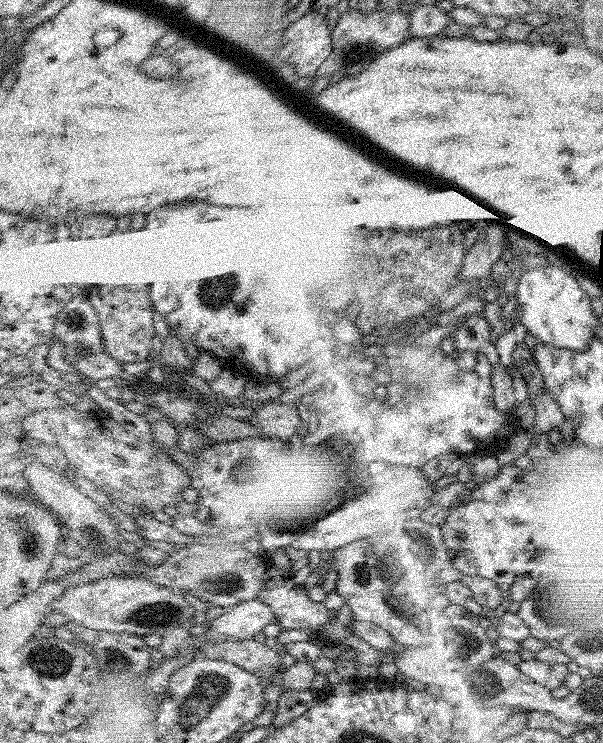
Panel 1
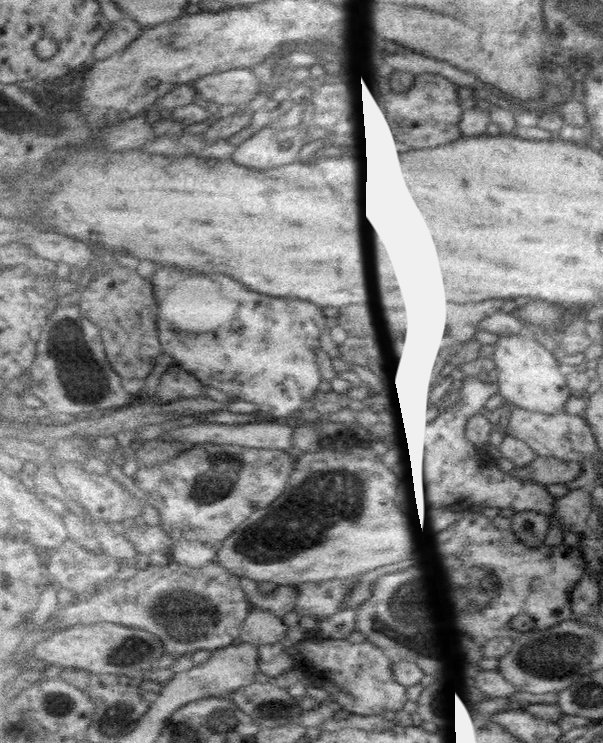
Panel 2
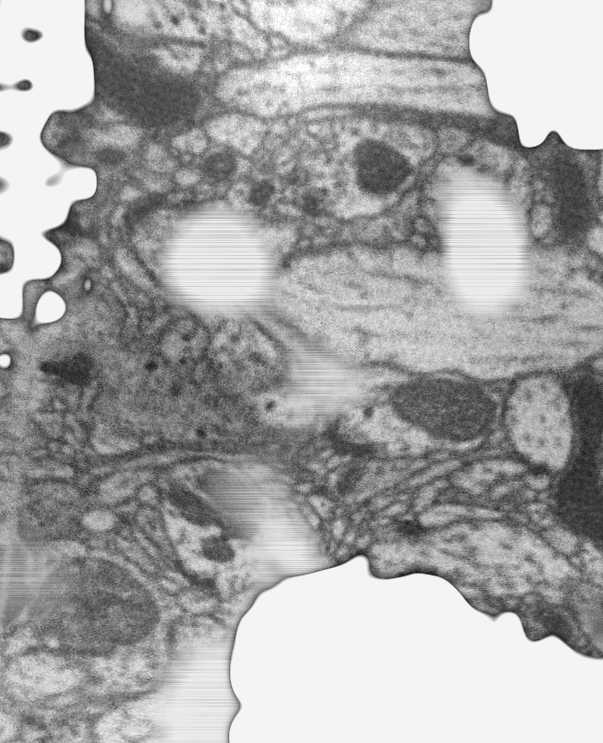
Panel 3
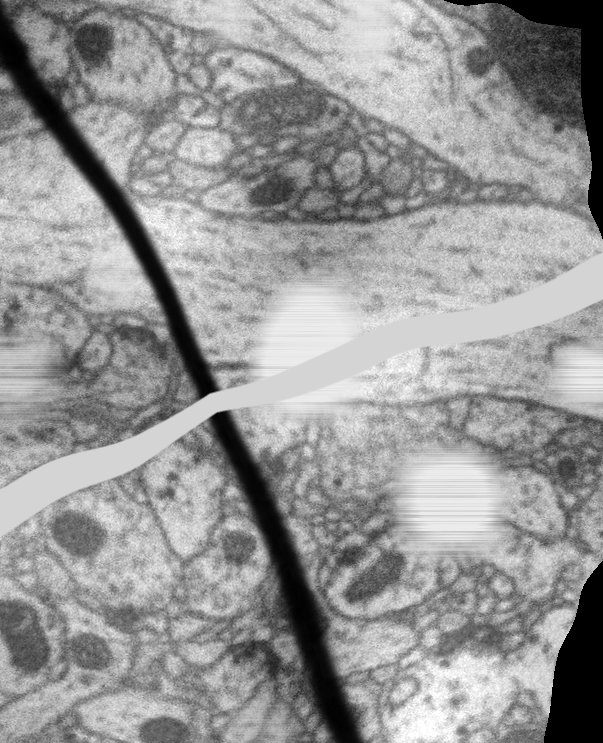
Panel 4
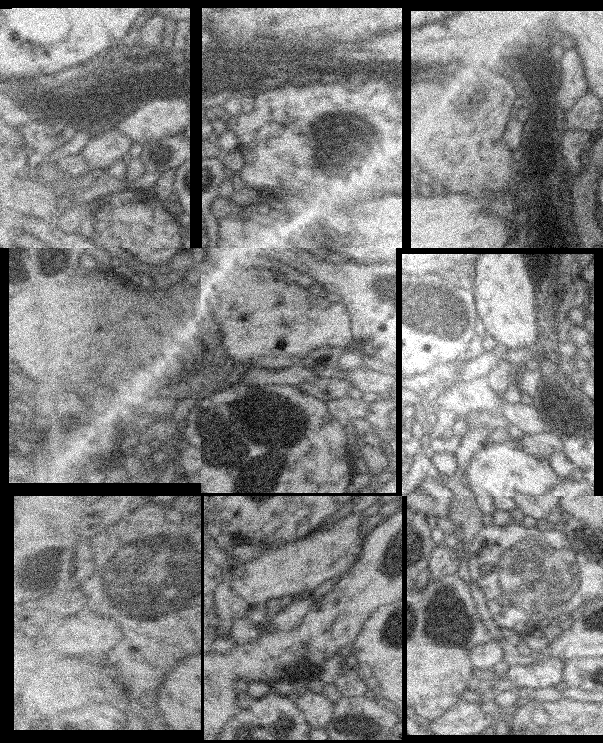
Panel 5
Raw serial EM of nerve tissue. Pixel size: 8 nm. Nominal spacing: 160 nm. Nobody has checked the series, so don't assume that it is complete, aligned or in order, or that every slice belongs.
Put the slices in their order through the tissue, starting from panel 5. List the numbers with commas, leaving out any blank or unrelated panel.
5, 3, 2, 1, 4

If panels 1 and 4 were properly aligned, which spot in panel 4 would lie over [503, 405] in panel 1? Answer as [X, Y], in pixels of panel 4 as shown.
[453, 563]

